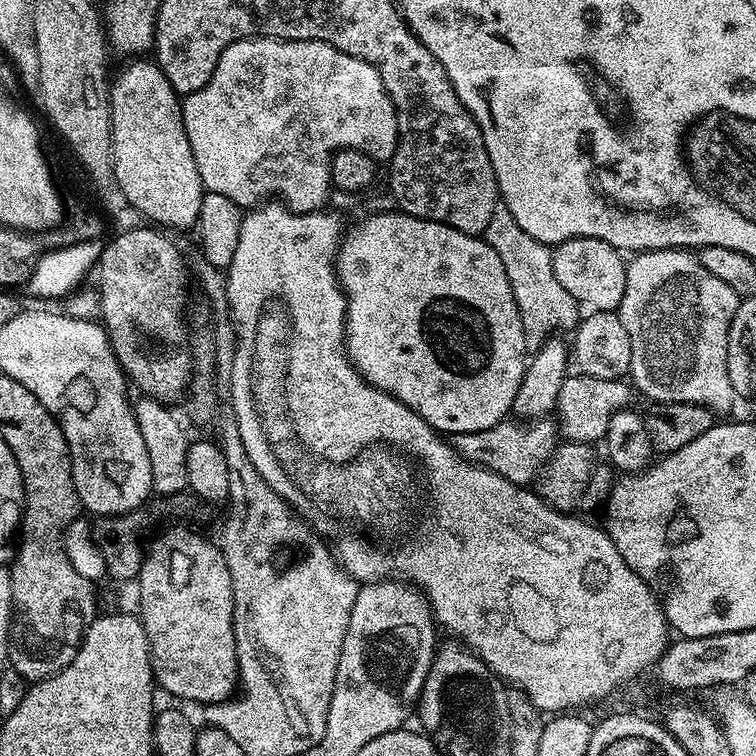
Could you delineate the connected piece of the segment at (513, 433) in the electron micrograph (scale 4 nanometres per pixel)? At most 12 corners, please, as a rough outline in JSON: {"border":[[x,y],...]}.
{"border":[[548,418],[457,432],[470,463],[528,486],[556,455]]}

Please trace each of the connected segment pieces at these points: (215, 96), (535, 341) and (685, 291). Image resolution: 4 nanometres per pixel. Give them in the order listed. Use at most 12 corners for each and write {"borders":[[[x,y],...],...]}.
{"borders":[[[235,40],[182,118],[205,189],[321,211],[396,152],[376,65]],[[503,204],[482,238],[506,269],[530,354],[580,306],[552,250]],[[691,251],[627,261],[630,383],[723,414],[741,297]]]}

